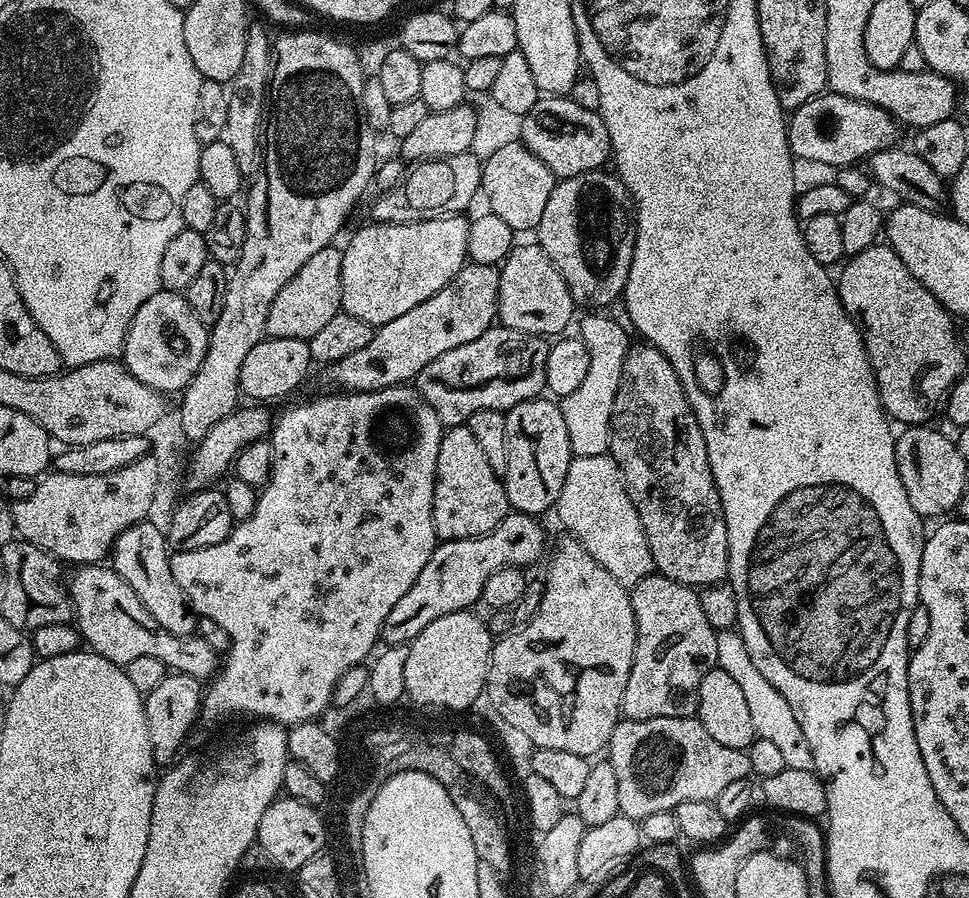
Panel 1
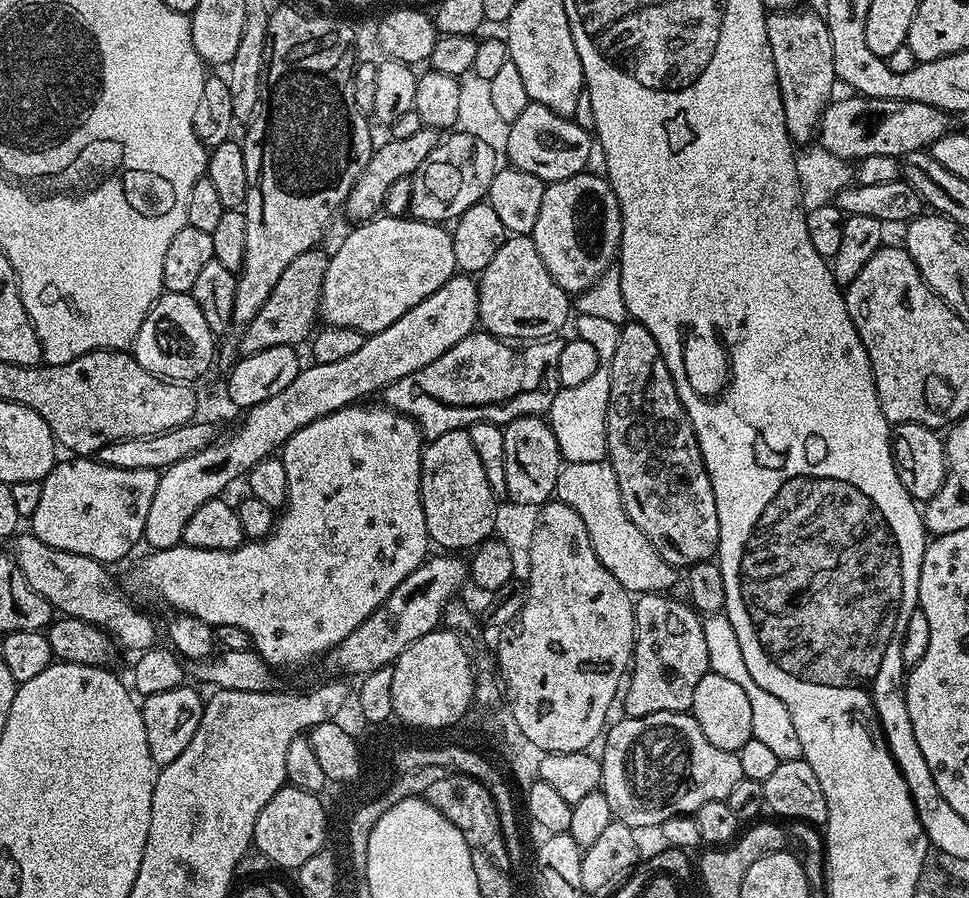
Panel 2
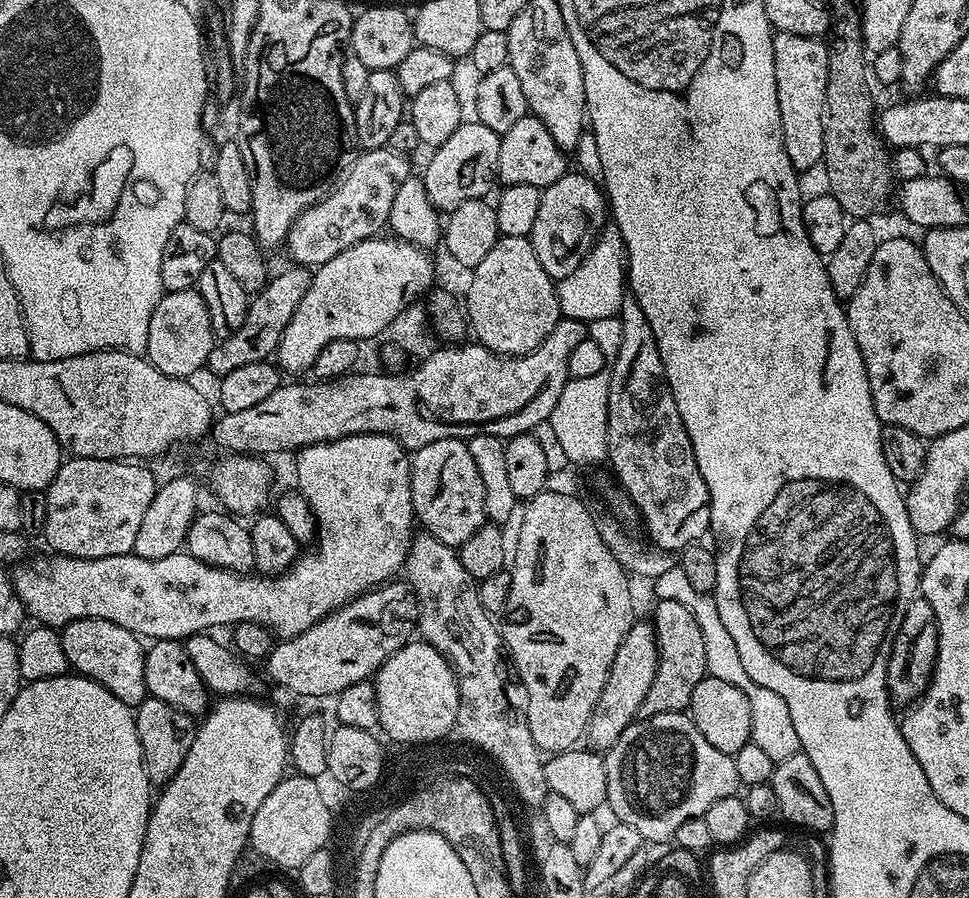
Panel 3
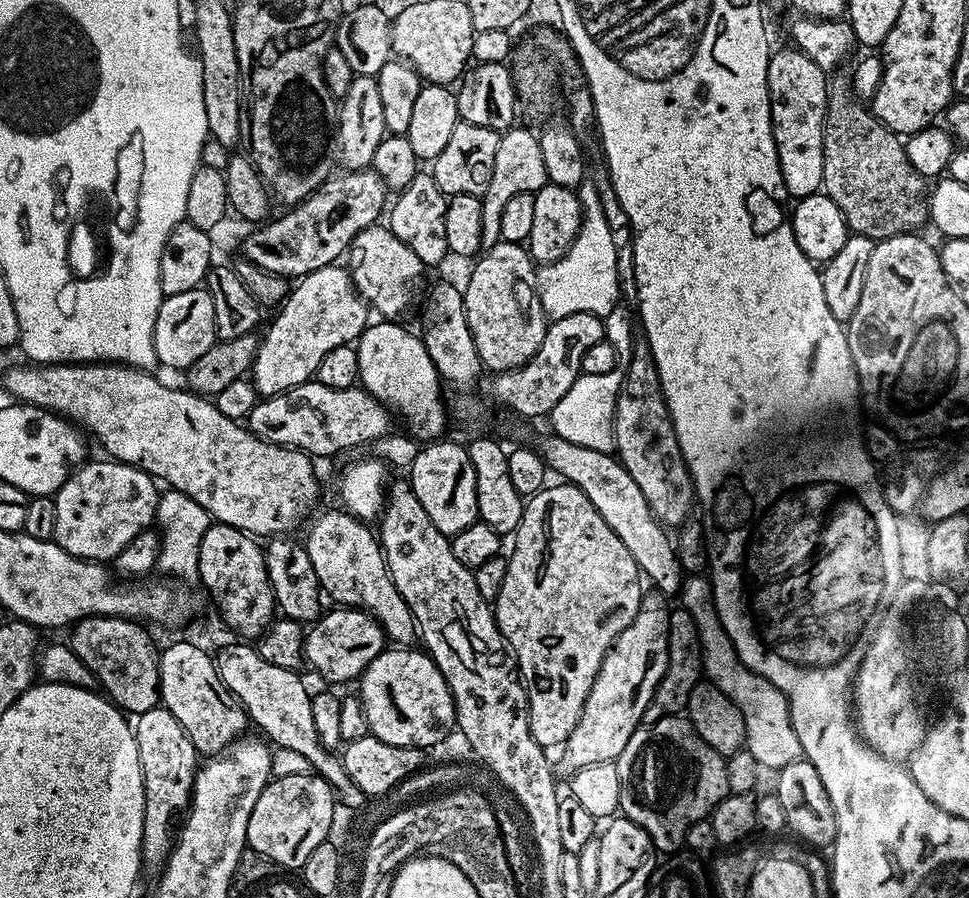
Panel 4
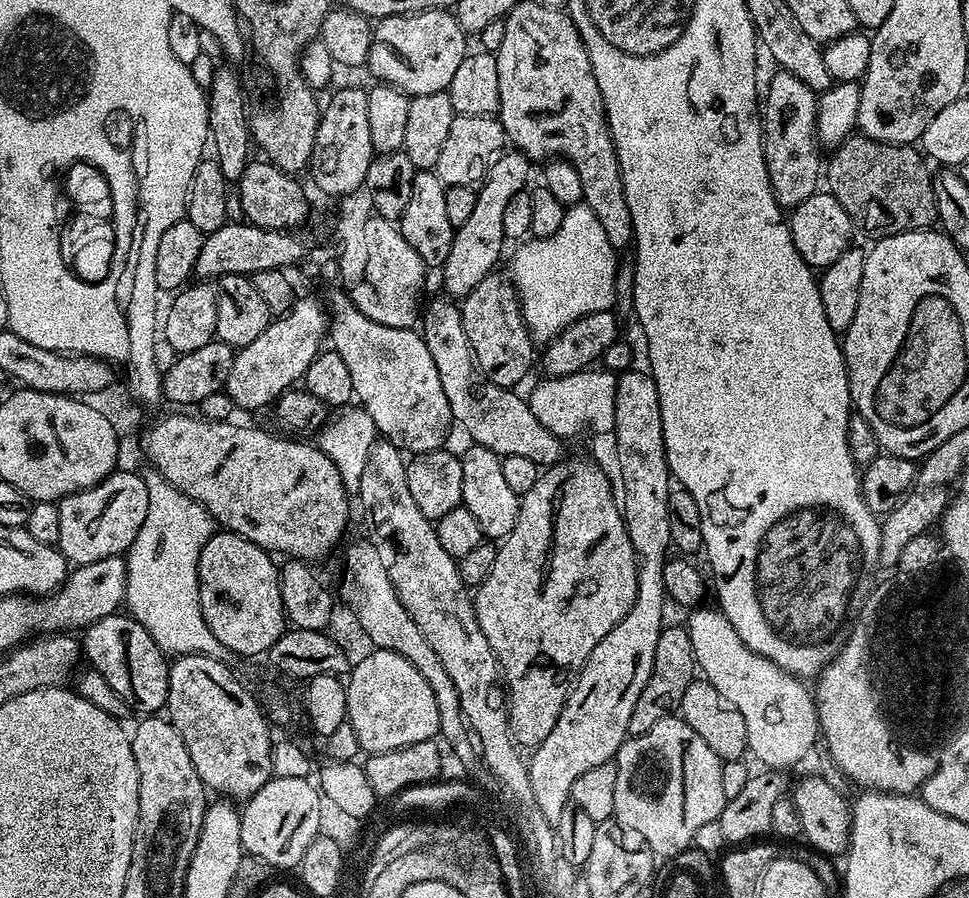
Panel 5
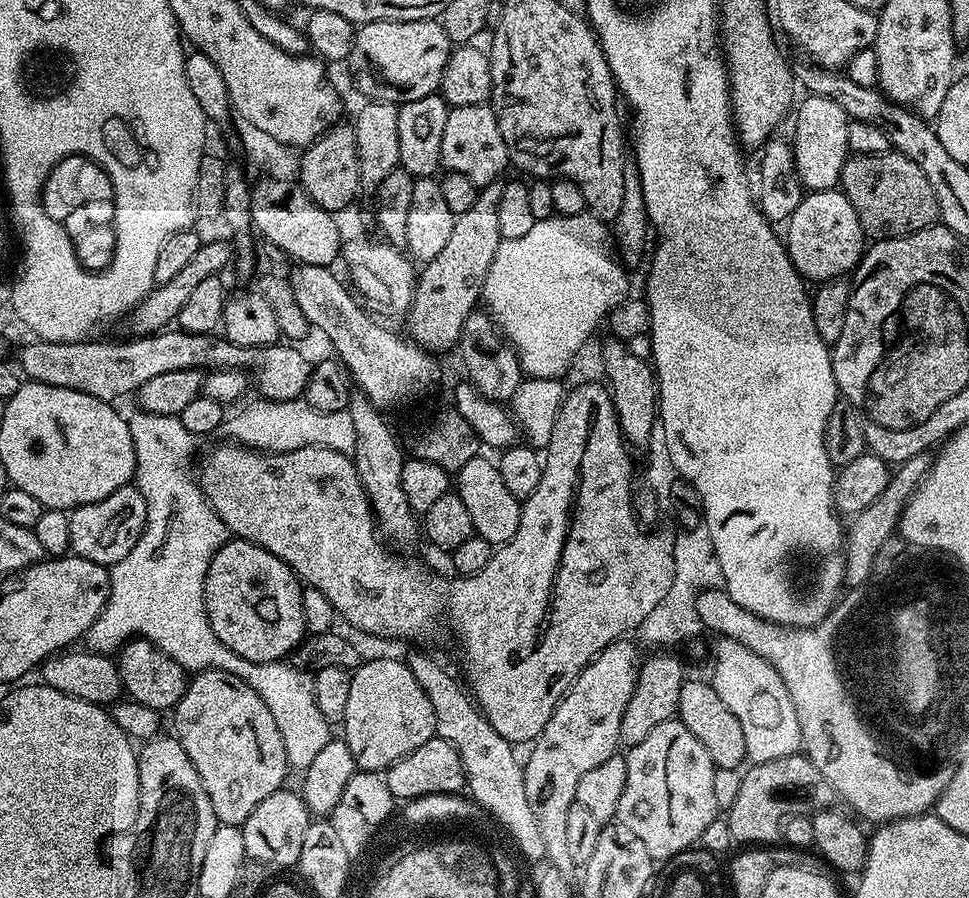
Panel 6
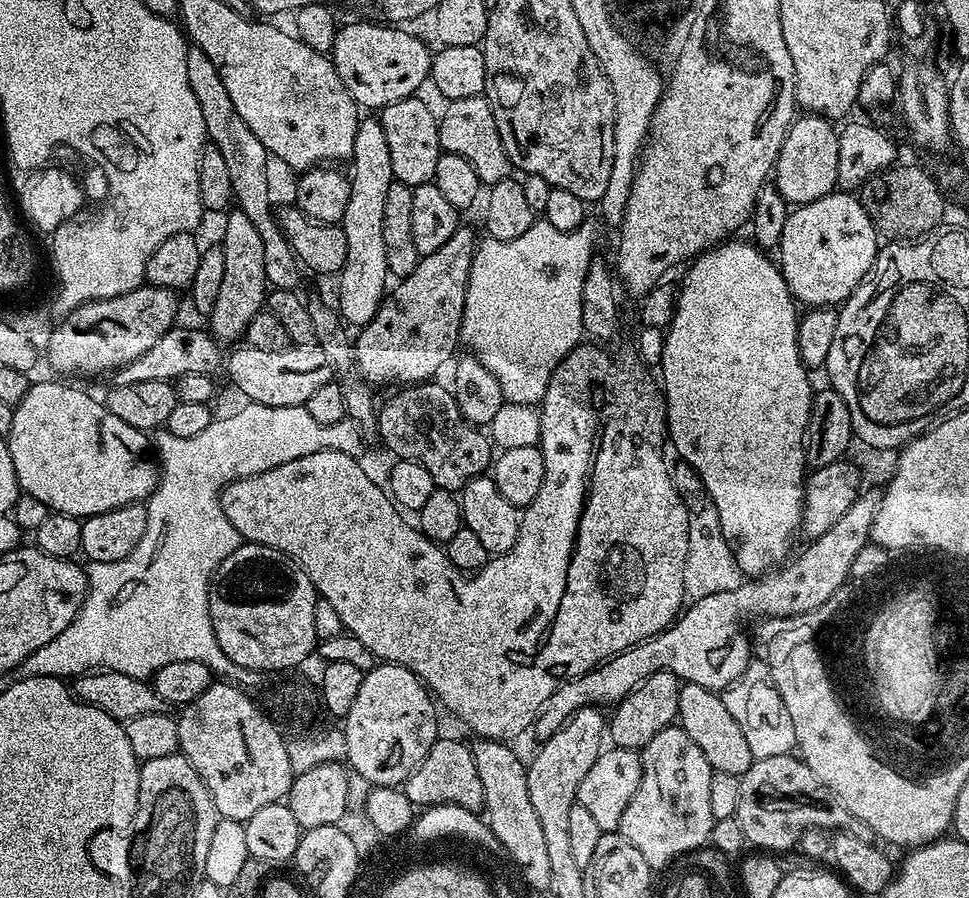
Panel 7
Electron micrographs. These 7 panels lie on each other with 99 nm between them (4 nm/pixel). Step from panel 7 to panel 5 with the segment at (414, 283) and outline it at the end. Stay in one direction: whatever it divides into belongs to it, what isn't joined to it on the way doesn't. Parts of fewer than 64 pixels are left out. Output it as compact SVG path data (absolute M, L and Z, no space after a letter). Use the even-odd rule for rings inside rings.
M515 150L504 151L498 158L498 162L490 166L476 193L474 211L470 214L470 218L466 218L466 222L462 222L460 228L455 229L450 254L442 265L445 288L443 291L449 297L468 296L470 290L474 290L474 286L478 286L478 282L482 282L482 278L489 276L495 269L492 267L499 262L500 251L506 247L502 230L502 214L506 211L510 198L514 198L514 194L525 191L529 187L528 167L530 167L528 157Z

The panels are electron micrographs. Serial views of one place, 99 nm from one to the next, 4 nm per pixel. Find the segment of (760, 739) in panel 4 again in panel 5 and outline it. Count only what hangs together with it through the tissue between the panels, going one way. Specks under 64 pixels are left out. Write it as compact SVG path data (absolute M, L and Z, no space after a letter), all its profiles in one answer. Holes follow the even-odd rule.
M697 606L687 613L686 627L690 634L692 657L696 659L697 669L703 679L708 680L722 694L722 698L746 722L746 738L748 752L756 755L768 770L785 770L792 768L815 744L818 744L818 725L816 723L816 703L811 691L804 689L805 681L799 676L792 676L782 666L778 666L770 658L762 658L762 654L754 654L742 638L738 638L738 630L730 626L723 612L715 607Z

